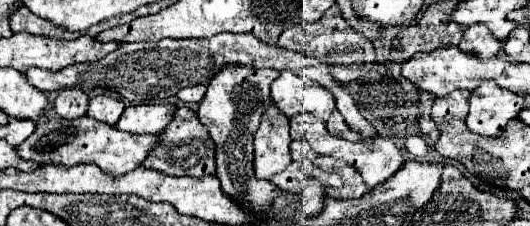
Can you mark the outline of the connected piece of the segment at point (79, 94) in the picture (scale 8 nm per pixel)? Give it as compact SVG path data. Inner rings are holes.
M64 89L56 99L56 113L62 119L78 119L88 113L88 97L82 89Z

